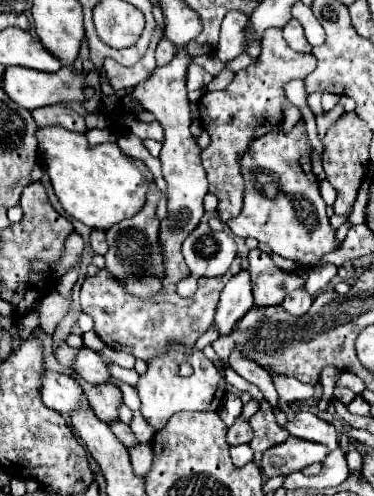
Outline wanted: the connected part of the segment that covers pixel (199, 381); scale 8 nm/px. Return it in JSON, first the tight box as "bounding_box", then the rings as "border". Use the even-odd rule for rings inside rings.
{"bounding_box":[135,345,225,431],"border":[[[171,345],[171,349],[167,349],[163,357],[155,357],[155,361],[149,361],[149,369],[145,375],[139,377],[135,389],[141,399],[141,415],[155,431],[161,431],[171,415],[179,411],[217,411],[225,397],[225,379],[217,365],[195,347],[183,349],[181,345]],[[183,361],[193,365],[195,371],[191,377],[181,377],[177,373]]]}

